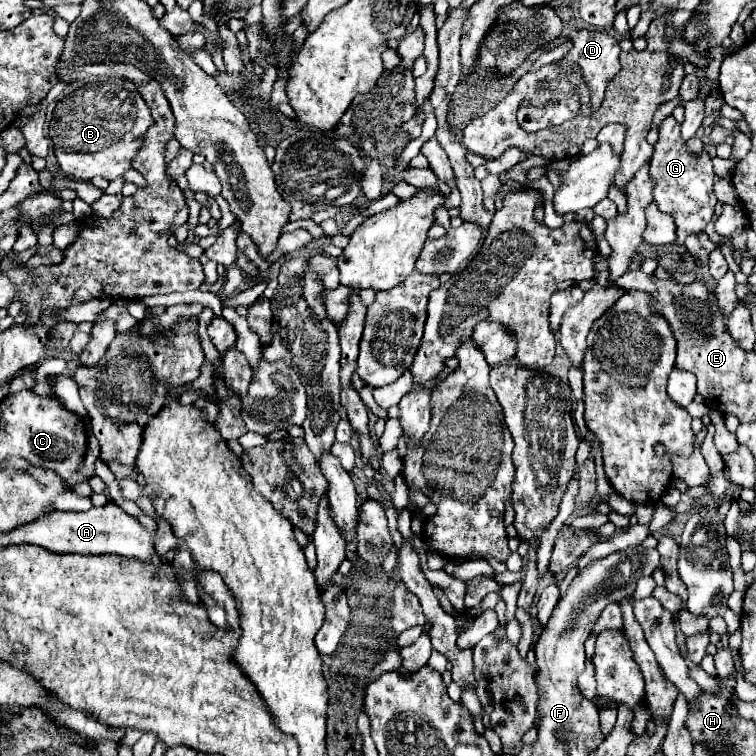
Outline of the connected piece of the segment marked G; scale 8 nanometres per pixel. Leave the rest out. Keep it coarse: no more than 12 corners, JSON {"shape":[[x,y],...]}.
{"shape":[[680,124],[658,128],[654,200],[678,242],[712,220],[714,168],[690,152]]}

